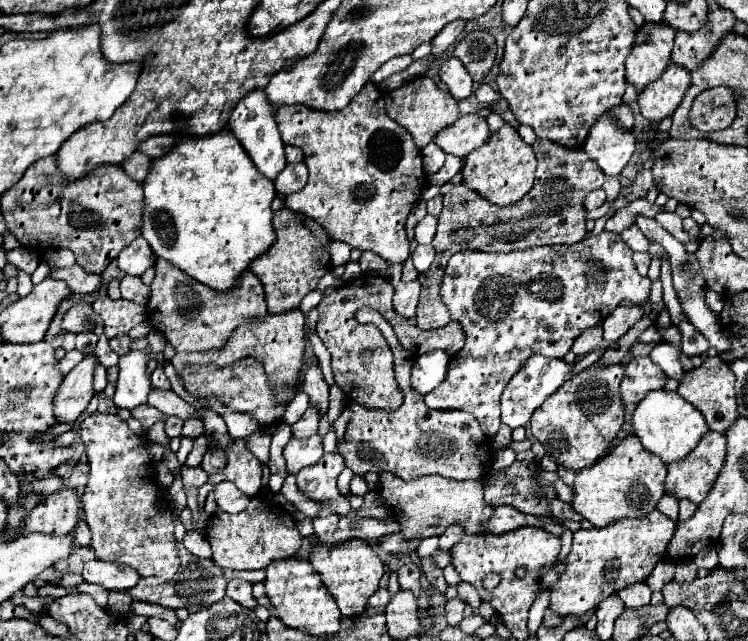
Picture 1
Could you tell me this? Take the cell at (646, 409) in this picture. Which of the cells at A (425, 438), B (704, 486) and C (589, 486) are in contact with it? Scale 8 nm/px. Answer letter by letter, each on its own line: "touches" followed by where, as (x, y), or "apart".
A: apart
B: touches (690, 451)
C: touches (648, 450)

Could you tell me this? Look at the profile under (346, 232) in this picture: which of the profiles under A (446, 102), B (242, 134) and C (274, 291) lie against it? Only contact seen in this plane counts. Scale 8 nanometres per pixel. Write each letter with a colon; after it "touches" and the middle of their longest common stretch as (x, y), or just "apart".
A: touches (400, 126)
B: touches (278, 127)
C: touches (310, 218)

